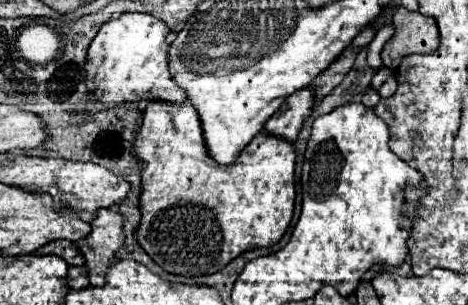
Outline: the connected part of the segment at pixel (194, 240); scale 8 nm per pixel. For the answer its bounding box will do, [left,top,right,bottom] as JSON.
[134,101,296,277]

